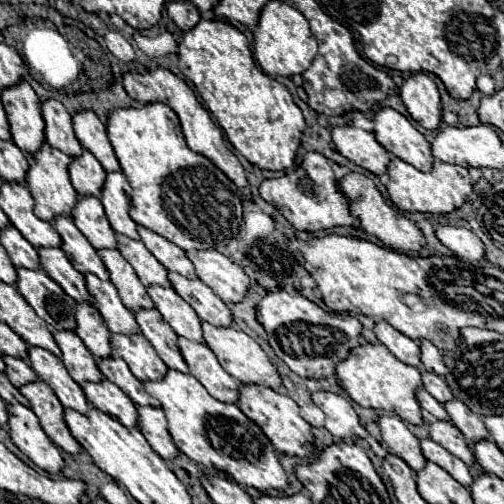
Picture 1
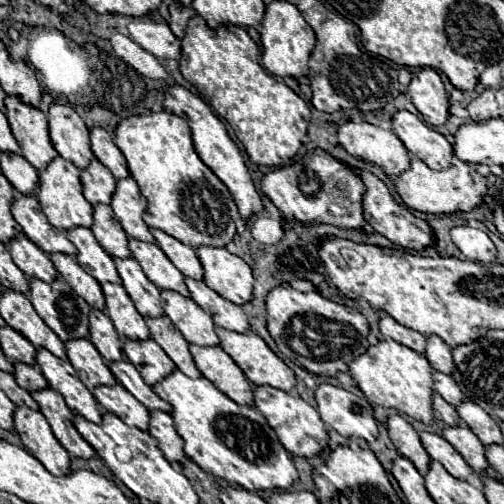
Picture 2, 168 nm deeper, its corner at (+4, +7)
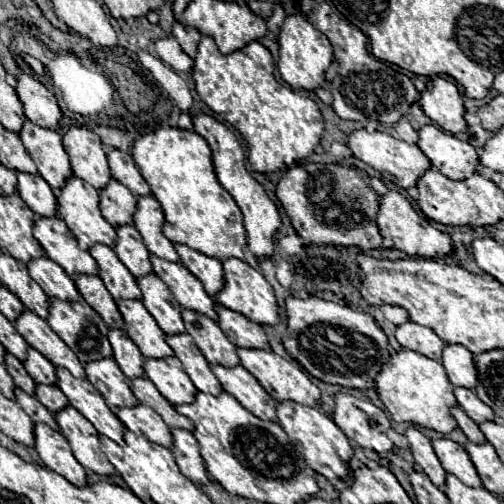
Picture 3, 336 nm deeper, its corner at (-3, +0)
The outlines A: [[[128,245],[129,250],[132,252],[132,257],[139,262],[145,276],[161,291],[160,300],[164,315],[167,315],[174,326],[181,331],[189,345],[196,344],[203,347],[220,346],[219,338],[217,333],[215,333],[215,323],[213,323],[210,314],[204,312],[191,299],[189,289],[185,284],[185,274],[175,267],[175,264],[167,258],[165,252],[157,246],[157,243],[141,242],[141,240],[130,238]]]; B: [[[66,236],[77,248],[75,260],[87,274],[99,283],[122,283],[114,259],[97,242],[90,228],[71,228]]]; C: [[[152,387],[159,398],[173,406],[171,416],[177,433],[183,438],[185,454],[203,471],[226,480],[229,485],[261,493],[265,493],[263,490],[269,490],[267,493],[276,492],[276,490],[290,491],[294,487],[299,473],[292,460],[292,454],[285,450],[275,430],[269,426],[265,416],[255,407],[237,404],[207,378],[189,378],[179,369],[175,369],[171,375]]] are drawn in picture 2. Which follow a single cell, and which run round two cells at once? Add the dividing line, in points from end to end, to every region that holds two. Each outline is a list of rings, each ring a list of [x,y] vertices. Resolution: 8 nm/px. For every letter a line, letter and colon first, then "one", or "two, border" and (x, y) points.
A: two, border (161, 291), (163, 289), (170, 289), (189, 297)
B: one
C: one

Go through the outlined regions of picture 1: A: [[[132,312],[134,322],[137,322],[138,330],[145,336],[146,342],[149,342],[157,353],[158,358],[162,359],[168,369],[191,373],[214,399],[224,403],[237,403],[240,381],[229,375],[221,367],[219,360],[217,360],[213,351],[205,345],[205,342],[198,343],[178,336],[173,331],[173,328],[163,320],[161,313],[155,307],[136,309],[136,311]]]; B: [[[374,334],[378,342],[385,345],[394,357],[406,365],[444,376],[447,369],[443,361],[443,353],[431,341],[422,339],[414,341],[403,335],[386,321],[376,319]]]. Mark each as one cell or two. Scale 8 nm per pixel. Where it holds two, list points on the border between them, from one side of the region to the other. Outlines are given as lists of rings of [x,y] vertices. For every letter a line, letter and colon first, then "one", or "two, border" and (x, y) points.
A: two, border (178, 336), (176, 344), (188, 372)
B: two, border (419, 341), (419, 359), (424, 369)

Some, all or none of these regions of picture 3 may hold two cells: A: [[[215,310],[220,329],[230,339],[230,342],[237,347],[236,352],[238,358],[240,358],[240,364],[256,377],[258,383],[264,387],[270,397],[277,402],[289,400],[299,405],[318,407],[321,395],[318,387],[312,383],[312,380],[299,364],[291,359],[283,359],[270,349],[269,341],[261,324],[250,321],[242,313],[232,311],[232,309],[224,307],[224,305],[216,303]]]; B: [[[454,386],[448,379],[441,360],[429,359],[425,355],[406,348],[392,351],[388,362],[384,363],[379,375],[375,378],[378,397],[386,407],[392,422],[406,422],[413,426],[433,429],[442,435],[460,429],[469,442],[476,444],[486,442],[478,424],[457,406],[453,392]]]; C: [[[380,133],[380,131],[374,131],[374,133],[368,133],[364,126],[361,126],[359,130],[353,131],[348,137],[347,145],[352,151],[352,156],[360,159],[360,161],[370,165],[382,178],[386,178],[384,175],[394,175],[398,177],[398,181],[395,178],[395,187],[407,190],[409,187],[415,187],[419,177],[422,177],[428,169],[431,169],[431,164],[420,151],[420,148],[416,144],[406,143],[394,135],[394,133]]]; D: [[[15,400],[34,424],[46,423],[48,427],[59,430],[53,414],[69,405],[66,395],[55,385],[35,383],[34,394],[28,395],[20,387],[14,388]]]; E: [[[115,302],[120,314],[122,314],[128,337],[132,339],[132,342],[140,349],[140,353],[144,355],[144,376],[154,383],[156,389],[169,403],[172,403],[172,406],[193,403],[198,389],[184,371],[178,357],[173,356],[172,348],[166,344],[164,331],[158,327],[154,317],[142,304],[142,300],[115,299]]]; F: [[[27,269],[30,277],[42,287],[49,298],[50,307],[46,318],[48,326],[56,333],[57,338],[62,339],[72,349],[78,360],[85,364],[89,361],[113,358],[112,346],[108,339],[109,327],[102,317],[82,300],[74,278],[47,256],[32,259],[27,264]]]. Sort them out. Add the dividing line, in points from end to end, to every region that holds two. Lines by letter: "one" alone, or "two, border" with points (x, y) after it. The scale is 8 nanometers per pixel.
A: two, border (237, 348), (239, 346), (269, 348)
B: two, border (456, 406), (452, 406), (449, 409), (449, 413), (458, 428)
C: one
D: two, border (33, 395), (43, 404), (52, 414)
E: two, border (172, 356), (158, 358), (145, 358)
F: two, border (49, 298), (56, 296), (63, 300), (81, 299)

